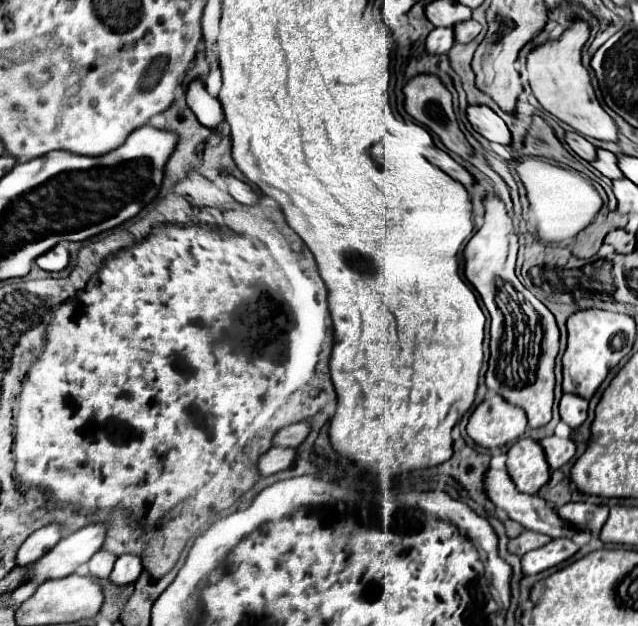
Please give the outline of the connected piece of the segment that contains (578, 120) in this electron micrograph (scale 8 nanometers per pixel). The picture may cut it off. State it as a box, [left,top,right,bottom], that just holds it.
[527,16,619,140]

